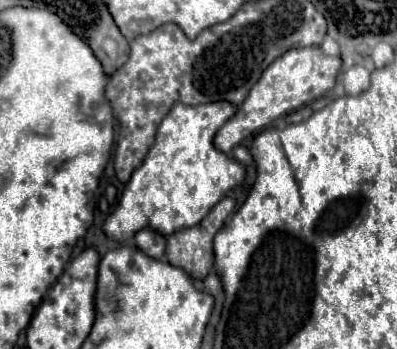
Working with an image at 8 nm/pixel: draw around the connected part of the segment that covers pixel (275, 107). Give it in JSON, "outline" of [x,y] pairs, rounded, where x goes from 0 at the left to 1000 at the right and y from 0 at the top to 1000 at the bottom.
{"outline":[[[804,129],[783,135],[753,135],[728,140],[718,158],[698,163],[657,215],[657,226],[642,238],[642,249],[627,261],[622,284],[602,307],[602,318],[547,375],[542,387],[542,421],[552,433],[582,438],[592,415],[602,415],[612,398],[642,387],[662,364],[673,364],[688,341],[743,318],[763,301],[788,295],[824,261],[844,249],[844,226],[859,198],[859,163],[854,158],[819,158]]]}

